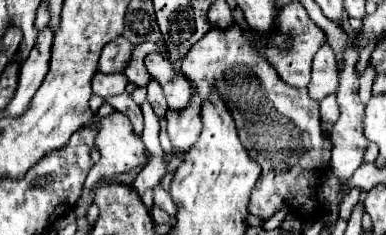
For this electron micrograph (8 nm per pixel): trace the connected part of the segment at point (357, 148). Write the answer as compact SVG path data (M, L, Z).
M348 46L348 52L344 56L344 68L340 72L340 86L338 86L338 104L340 104L340 120L334 124L332 130L332 172L340 180L342 188L346 188L346 180L352 178L356 168L364 162L364 154L368 152L368 138L364 138L364 104L358 96L358 76L354 72L354 64L358 60L358 50L354 46Z

